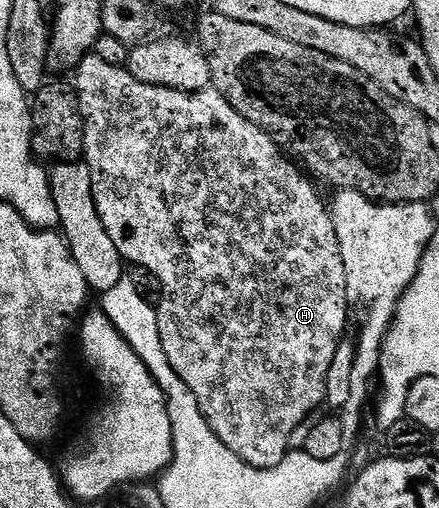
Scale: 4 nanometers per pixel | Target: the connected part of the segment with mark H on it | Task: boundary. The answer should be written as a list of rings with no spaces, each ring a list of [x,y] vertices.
[[[95,52],[83,58],[80,65],[75,67],[74,74],[74,93],[80,99],[80,114],[84,118],[82,158],[90,168],[98,216],[102,216],[102,224],[106,232],[110,232],[110,240],[114,240],[114,248],[118,248],[125,263],[132,265],[133,262],[149,270],[164,289],[156,315],[162,348],[170,368],[174,368],[186,388],[190,388],[194,400],[198,400],[202,416],[218,440],[222,440],[222,444],[226,444],[234,456],[259,470],[273,470],[289,454],[296,429],[300,425],[303,427],[319,406],[321,408],[325,405],[327,373],[330,372],[335,353],[346,338],[344,329],[348,326],[350,309],[346,268],[343,267],[342,249],[339,248],[338,236],[335,234],[331,209],[320,199],[316,191],[317,183],[276,145],[269,134],[250,124],[250,120],[238,113],[216,89],[187,94],[165,86],[147,86],[142,84],[142,80],[134,80],[125,67],[111,66],[98,60]]]

